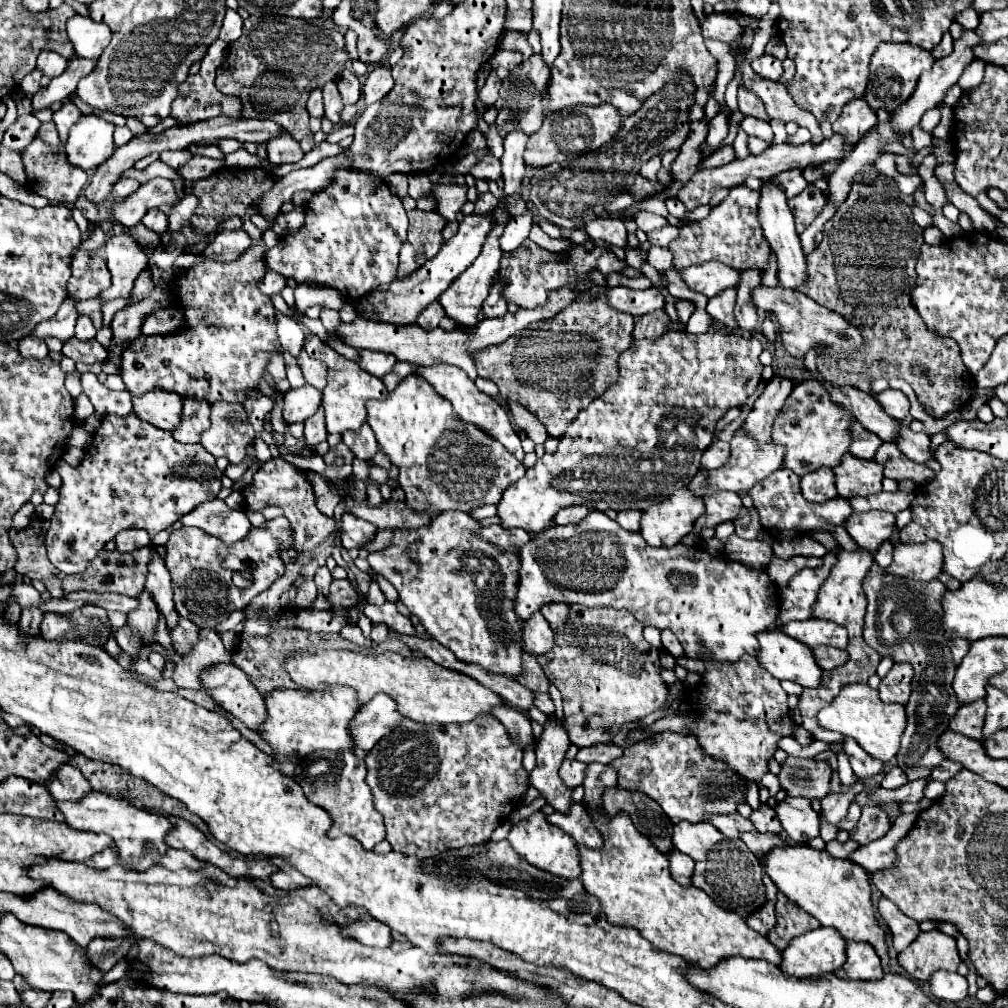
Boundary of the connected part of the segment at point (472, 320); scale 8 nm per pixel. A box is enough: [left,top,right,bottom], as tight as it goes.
[440,201,510,325]

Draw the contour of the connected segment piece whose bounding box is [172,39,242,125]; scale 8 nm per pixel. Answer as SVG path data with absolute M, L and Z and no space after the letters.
M216 39L216 41L208 47L208 51L206 51L198 75L188 77L188 79L182 83L180 97L174 101L174 109L172 109L172 117L176 117L180 125L182 125L182 123L184 123L184 125L186 125L186 123L196 123L196 121L204 121L204 119L220 117L220 115L234 117L234 119L240 119L240 117L242 117L242 101L236 97L230 97L230 95L224 95L224 93L220 93L220 91L214 87L216 69L226 61L226 49L228 49L228 45L226 45L222 39Z

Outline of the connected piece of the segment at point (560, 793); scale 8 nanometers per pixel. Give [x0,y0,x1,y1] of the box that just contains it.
[530,721,574,813]

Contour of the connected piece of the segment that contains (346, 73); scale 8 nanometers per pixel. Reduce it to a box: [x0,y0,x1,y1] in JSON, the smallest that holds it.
[336,69,360,105]

